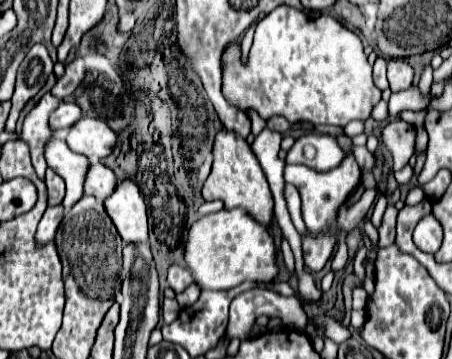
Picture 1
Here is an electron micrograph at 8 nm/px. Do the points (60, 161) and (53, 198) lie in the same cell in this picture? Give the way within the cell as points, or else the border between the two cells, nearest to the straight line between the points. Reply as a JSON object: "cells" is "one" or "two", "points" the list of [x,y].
{"cells":"two","points":[[47,167],[52,168],[52,170],[56,172],[57,175],[60,175],[64,179],[65,196],[64,200],[62,200],[62,203]]}

